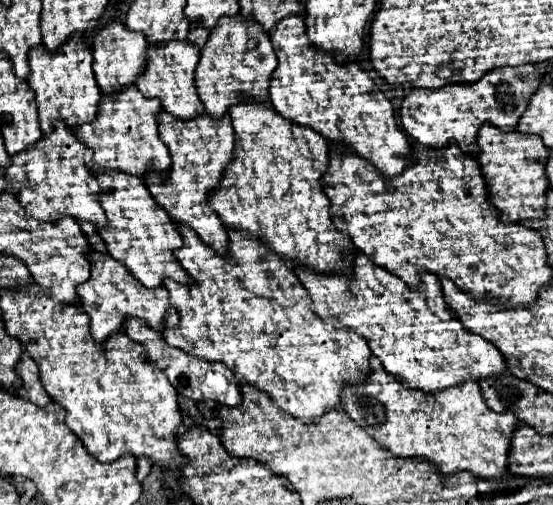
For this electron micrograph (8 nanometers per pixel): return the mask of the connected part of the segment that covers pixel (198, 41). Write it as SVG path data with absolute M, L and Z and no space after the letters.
M191 25L191 30L188 34L188 41L193 41L194 45L197 45L200 50L208 40L210 32L207 29L203 29L203 25Z

